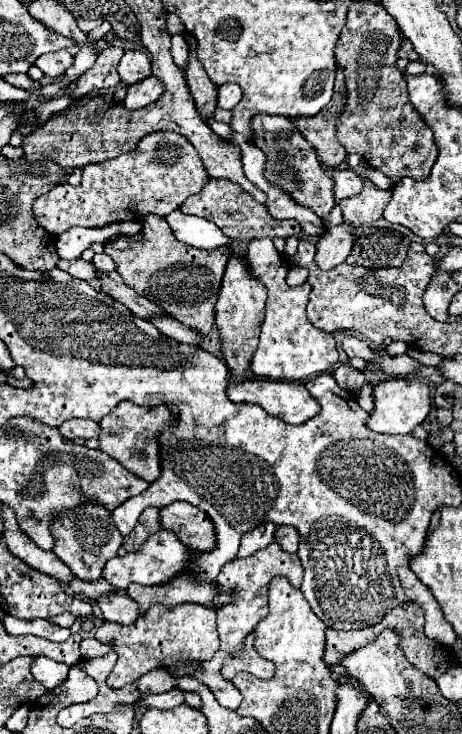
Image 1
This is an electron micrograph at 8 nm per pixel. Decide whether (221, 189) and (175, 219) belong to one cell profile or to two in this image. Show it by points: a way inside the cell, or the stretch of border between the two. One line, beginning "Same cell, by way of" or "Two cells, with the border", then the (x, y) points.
Two cells, with the border (179, 209), (183, 214), (199, 216), (199, 218), (206, 218), (214, 222), (221, 229), (226, 239)

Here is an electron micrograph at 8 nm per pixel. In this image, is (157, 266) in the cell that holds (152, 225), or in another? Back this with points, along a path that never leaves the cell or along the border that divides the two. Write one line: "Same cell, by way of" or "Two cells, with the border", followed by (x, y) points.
Same cell, by way of (159, 233)

